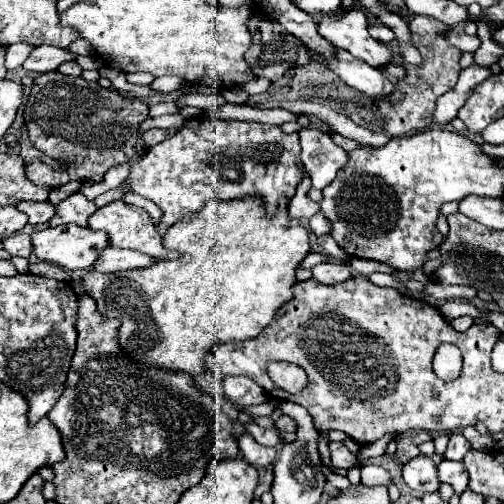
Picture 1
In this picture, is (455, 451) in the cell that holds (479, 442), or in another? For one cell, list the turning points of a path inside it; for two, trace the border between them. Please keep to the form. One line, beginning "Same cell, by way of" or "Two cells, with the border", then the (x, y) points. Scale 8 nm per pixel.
Two cells, with the border (462, 429), (462, 434), (464, 434), (466, 440), (470, 442), (470, 444), (472, 445), (472, 449)

